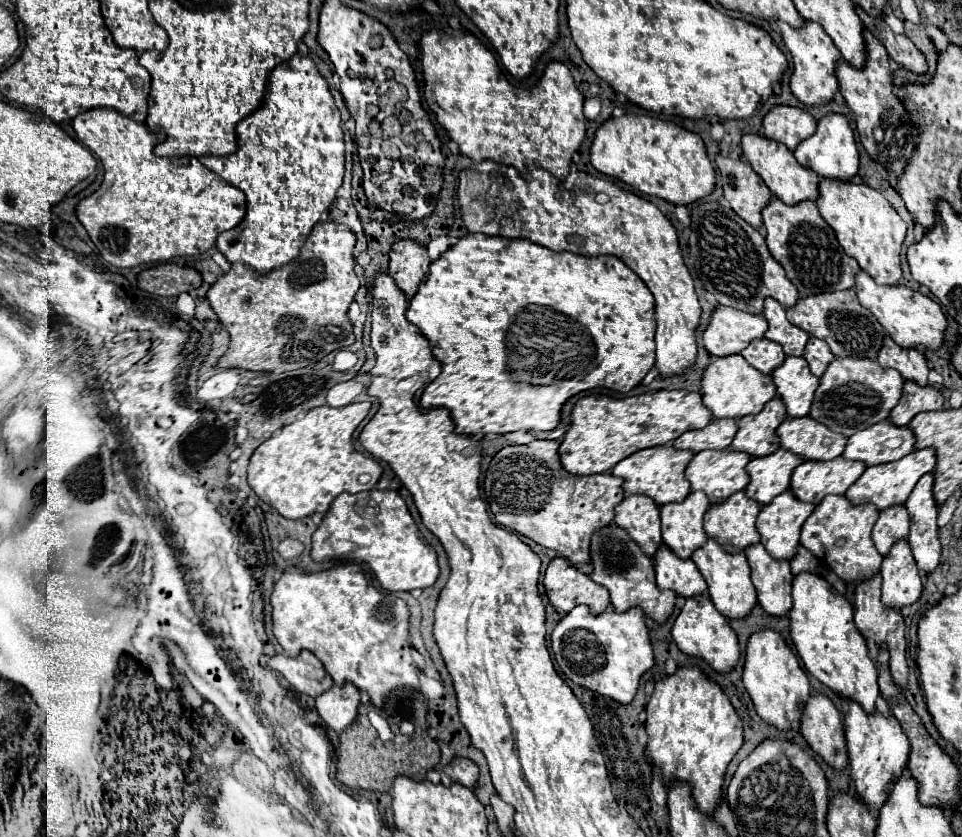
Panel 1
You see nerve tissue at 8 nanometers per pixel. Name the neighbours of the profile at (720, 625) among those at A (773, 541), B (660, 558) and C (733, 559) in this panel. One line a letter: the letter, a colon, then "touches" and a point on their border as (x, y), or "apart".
A: apart
B: touches (695, 595)
C: touches (715, 606)

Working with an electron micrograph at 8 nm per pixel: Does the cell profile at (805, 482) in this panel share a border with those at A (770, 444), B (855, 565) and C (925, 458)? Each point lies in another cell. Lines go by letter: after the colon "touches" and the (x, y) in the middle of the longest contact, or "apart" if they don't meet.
A: apart
B: touches (829, 494)
C: touches (856, 480)

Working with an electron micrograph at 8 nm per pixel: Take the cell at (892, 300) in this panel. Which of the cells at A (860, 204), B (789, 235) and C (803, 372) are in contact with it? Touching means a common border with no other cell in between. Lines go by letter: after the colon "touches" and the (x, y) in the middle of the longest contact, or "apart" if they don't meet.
A: touches (875, 279)
B: touches (854, 277)
C: apart

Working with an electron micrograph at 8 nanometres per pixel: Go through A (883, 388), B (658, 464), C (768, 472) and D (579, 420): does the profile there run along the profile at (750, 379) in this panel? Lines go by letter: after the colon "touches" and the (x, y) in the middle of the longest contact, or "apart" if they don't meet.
A: apart
B: apart
C: apart
D: touches (705, 405)

